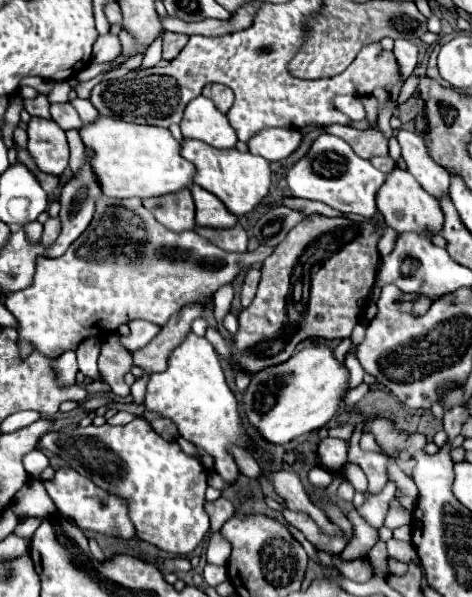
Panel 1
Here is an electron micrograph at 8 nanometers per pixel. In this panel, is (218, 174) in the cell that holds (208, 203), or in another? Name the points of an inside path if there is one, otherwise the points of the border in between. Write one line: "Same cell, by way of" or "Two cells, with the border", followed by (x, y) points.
Two cells, with the border (195, 183), (214, 194), (214, 196), (217, 196), (234, 216), (239, 217)

